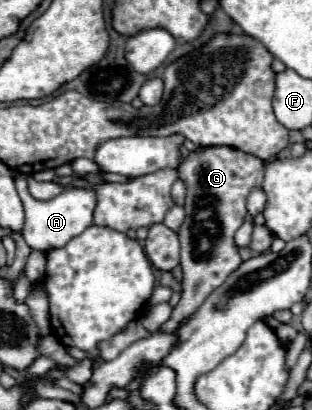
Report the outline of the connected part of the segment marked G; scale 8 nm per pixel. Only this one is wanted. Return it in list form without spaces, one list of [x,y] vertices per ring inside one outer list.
[[[198,146],[180,162],[178,178],[186,184],[186,220],[178,228],[178,238],[182,244],[180,266],[184,272],[182,296],[174,306],[172,316],[158,328],[158,332],[176,332],[180,322],[192,316],[206,296],[242,264],[234,234],[248,216],[248,194],[254,188],[262,188],[264,170],[266,162],[262,158],[234,146]]]

